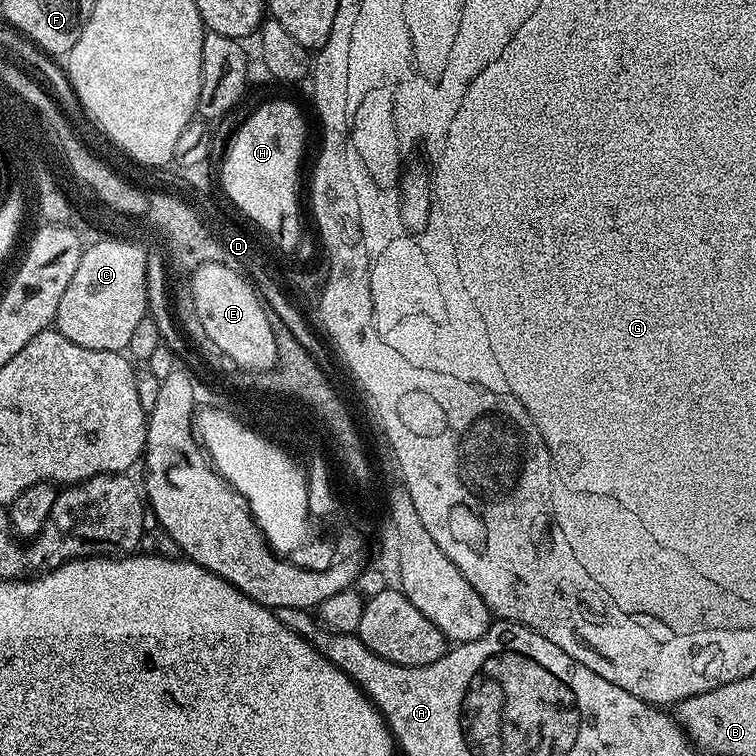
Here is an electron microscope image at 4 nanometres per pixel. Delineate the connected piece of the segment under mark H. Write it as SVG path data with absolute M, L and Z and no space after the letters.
M268 100L241 122L220 164L218 182L228 184L225 194L241 203L253 218L259 218L262 227L268 228L277 242L294 242L302 225L294 219L294 214L302 207L300 163L304 160L304 135L307 132L298 105L288 100Z

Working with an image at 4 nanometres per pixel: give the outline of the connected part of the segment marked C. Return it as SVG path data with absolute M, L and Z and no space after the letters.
M100 238L97 244L83 249L78 268L70 284L63 291L62 300L58 303L58 310L54 321L57 332L61 332L70 342L78 346L86 346L86 350L110 350L124 352L130 342L138 322L149 315L147 298L147 258L148 253L142 247L131 244L128 238Z

